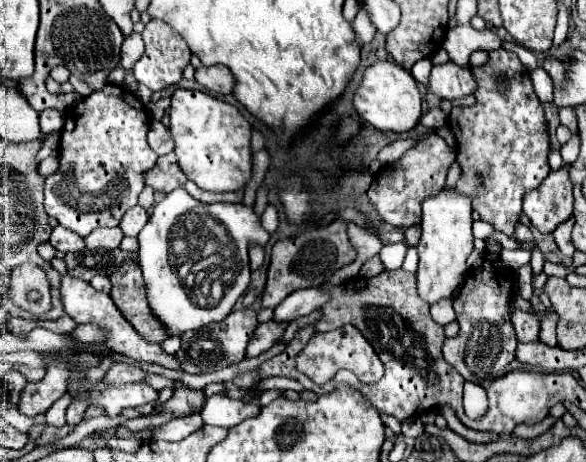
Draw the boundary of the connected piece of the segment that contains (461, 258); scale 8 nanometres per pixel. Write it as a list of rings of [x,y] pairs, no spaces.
[[[441,191],[439,195],[423,201],[423,235],[419,241],[419,269],[417,269],[417,291],[429,305],[441,299],[455,299],[463,279],[467,277],[467,257],[473,251],[471,235],[471,199],[453,191]]]

